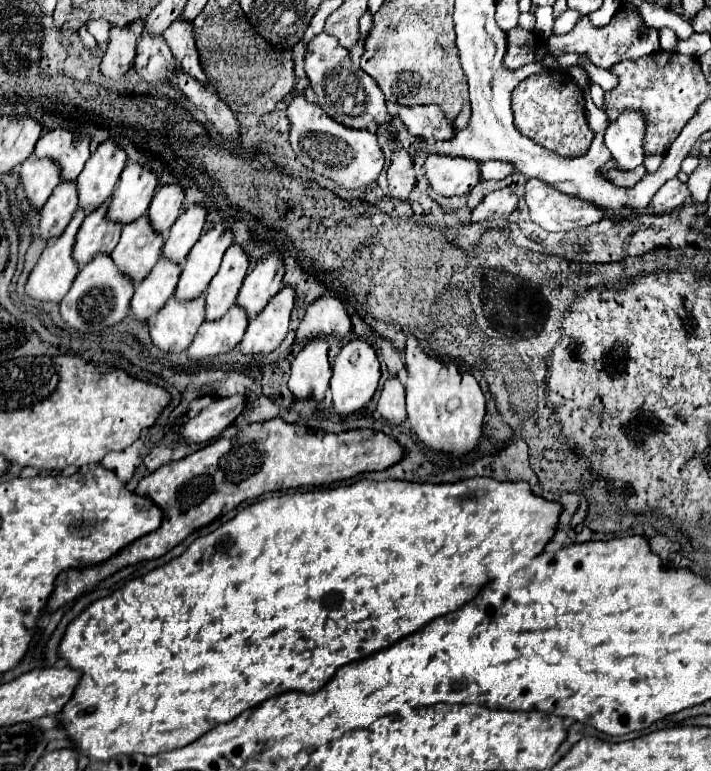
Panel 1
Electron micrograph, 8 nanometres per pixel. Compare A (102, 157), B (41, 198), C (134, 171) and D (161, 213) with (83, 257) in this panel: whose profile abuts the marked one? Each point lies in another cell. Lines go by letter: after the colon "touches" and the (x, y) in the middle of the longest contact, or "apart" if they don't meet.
A: touches (94, 210)
B: apart
C: touches (109, 220)
D: apart

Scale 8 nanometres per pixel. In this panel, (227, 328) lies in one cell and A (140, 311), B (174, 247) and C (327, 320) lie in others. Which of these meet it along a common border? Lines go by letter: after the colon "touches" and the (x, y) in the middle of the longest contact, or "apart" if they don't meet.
A: apart
B: apart
C: apart

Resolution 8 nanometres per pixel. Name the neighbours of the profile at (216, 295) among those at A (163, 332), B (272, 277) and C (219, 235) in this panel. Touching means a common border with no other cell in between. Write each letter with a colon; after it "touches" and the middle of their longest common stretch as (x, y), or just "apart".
A: touches (204, 307)
B: touches (242, 283)
C: touches (216, 271)

